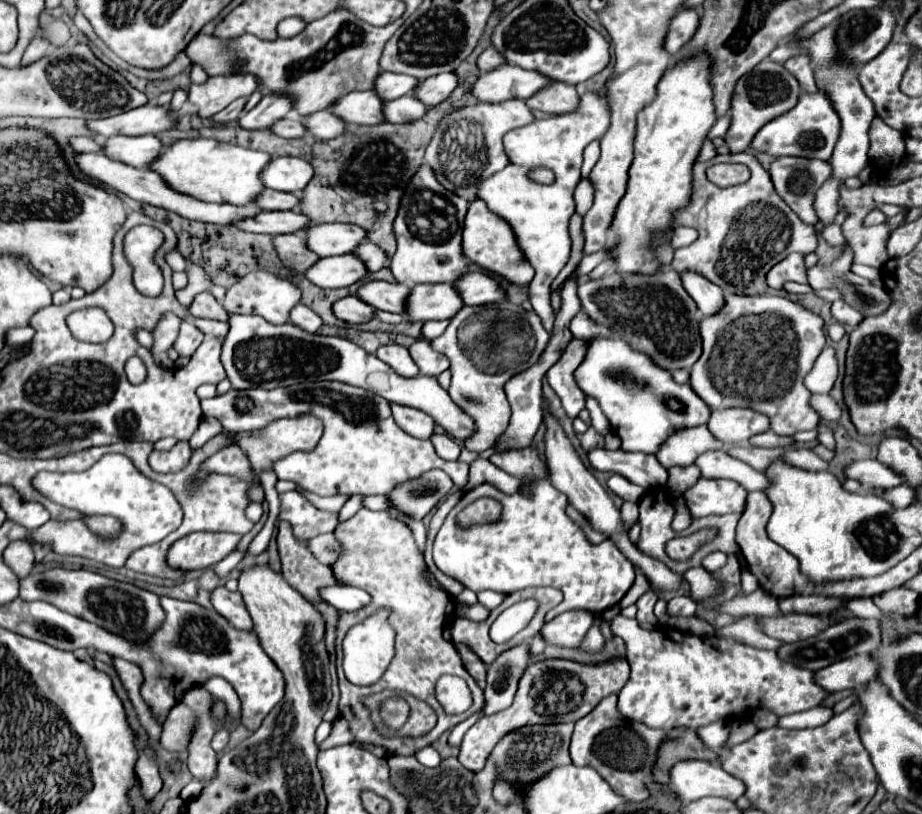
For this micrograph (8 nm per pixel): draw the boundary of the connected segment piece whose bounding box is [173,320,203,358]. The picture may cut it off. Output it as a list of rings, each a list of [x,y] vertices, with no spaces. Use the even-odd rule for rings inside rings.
[[[181,322],[181,332],[179,332],[179,338],[175,340],[175,350],[179,352],[179,356],[191,356],[199,344],[203,342],[203,334],[191,324],[191,322]]]

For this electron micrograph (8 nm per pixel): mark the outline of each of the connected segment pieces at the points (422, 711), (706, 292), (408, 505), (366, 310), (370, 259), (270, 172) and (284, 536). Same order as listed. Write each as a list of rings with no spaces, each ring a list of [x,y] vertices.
[[[407,697],[406,701],[410,706],[410,716],[406,724],[400,729],[400,737],[420,736],[431,730],[437,721],[434,710],[417,698]]]
[[[693,272],[681,274],[681,280],[689,296],[697,302],[697,308],[703,318],[707,318],[707,314],[715,314],[715,310],[723,310],[725,294],[719,286],[711,284],[707,278],[701,278],[699,274]]]
[[[429,470],[419,478],[407,480],[388,494],[391,506],[399,510],[399,514],[407,514],[415,520],[423,520],[437,502],[451,490],[453,482],[443,470]]]
[[[345,296],[345,298],[337,300],[331,306],[331,310],[339,320],[349,322],[349,324],[361,324],[361,322],[367,322],[373,318],[373,308],[365,302],[361,302],[357,296]]]
[[[365,242],[363,246],[359,246],[359,250],[353,250],[353,254],[357,258],[363,258],[365,266],[369,268],[369,272],[377,272],[383,266],[387,266],[387,262],[389,262],[385,252],[381,248],[377,248],[373,242]]]
[[[277,156],[273,158],[261,174],[261,182],[265,188],[297,194],[307,182],[313,178],[313,168],[303,158]]]
[[[279,522],[279,534],[277,534],[277,550],[279,550],[279,558],[281,558],[281,570],[283,570],[283,578],[291,584],[291,588],[295,588],[299,594],[303,594],[303,598],[307,598],[323,616],[325,620],[325,636],[327,636],[327,644],[333,644],[333,632],[335,632],[335,622],[339,618],[339,612],[331,606],[327,606],[317,590],[323,588],[323,586],[331,586],[331,584],[337,584],[333,572],[329,566],[323,566],[321,562],[315,560],[315,556],[307,550],[307,546],[303,546],[299,540],[295,540],[293,536],[293,530],[291,530],[291,524],[289,522]]]

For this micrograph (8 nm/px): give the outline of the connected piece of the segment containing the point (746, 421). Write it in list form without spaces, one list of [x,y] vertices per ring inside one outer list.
[[[725,408],[711,414],[707,428],[725,444],[745,444],[751,436],[769,430],[769,418],[751,408]]]

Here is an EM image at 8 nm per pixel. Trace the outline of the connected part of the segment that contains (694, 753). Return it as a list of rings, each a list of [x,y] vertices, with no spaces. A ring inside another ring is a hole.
[[[691,728],[669,730],[665,742],[659,746],[657,762],[651,770],[653,780],[659,784],[667,784],[671,766],[685,760],[685,758],[699,758],[699,760],[711,760],[713,762],[717,758],[717,754],[703,748],[695,730],[691,730]]]

